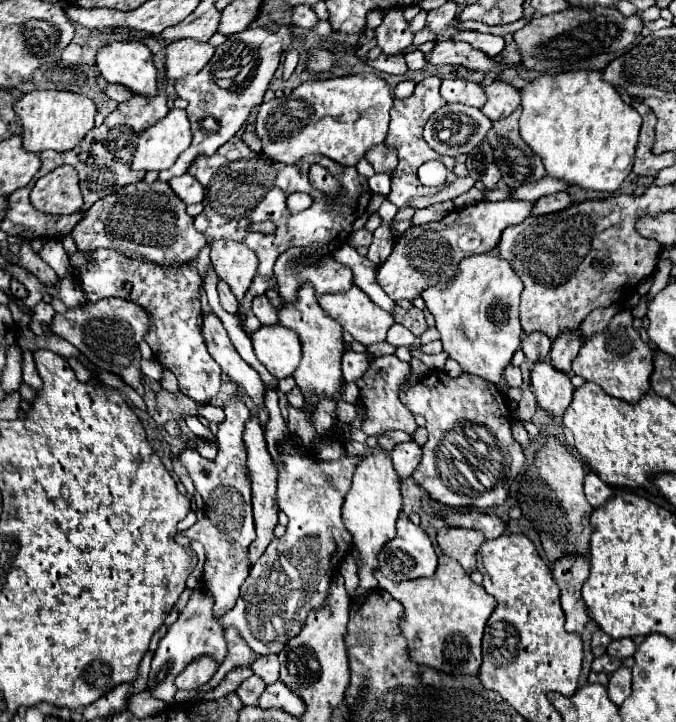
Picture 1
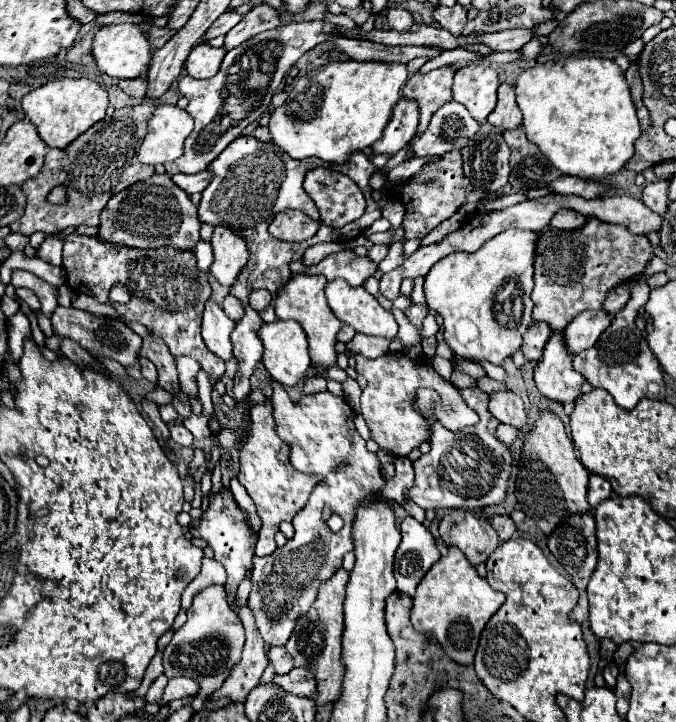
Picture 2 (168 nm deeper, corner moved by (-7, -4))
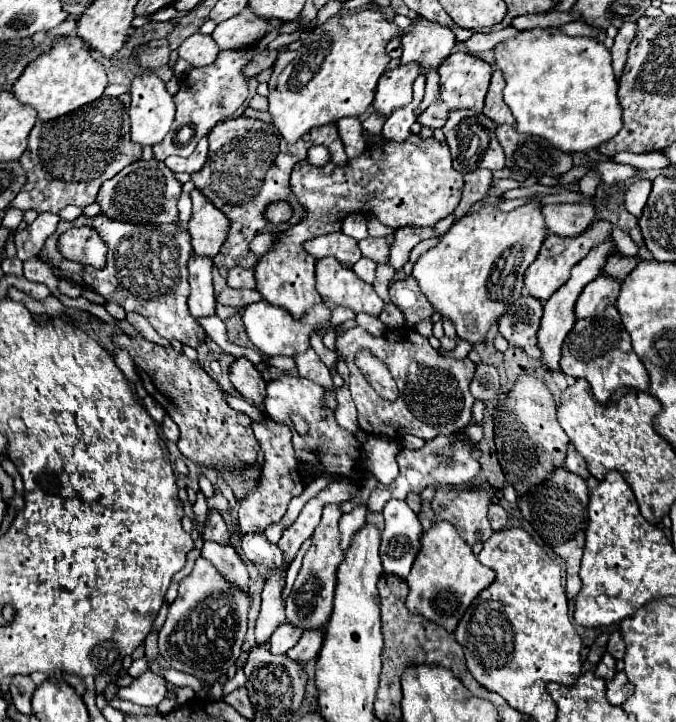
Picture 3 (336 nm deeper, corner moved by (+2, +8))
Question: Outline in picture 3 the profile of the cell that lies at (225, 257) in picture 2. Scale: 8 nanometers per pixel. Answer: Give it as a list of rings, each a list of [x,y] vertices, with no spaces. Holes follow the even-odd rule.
[[[192,192],[192,220],[188,224],[188,232],[192,236],[192,248],[198,256],[214,258],[222,244],[226,242],[230,230],[230,220],[210,204],[202,192]]]

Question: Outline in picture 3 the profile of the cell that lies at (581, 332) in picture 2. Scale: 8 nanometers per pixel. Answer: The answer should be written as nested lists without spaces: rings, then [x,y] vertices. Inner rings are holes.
[[[598,276],[578,296],[576,306],[574,306],[576,318],[584,320],[590,316],[602,314],[608,306],[612,306],[616,302],[618,292],[620,292],[620,282],[608,280],[606,276]]]

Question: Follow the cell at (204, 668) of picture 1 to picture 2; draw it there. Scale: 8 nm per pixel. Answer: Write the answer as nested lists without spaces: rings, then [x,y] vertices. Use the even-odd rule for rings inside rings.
[[[171,678],[169,684],[165,686],[165,692],[161,696],[159,706],[167,706],[171,700],[177,698],[187,698],[187,696],[195,696],[199,692],[199,684],[191,678]]]

